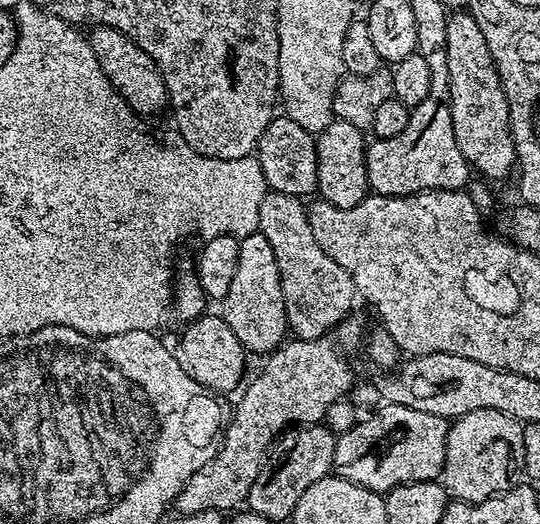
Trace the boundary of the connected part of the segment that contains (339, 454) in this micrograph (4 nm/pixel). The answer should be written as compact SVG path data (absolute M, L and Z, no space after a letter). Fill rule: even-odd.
M389 402L381 405L375 416L359 419L354 428L341 433L336 439L333 471L348 482L356 482L368 490L385 494L401 484L412 482L437 481L446 462L446 443L451 421L436 414L424 414L424 410L411 410L409 406L400 406Z

